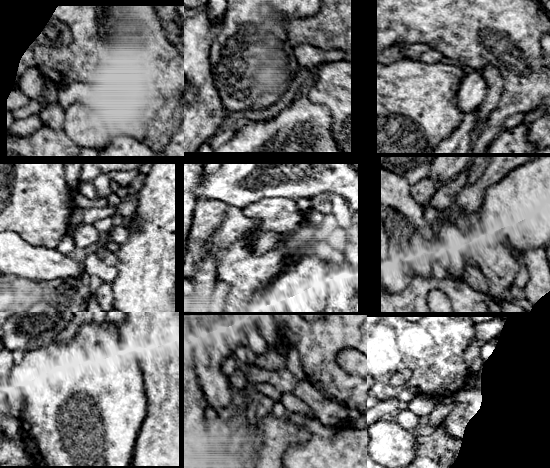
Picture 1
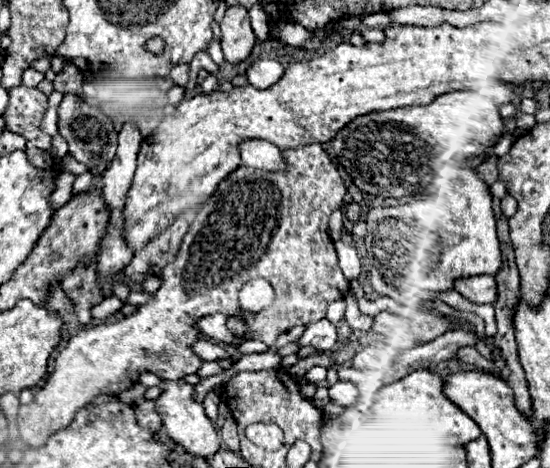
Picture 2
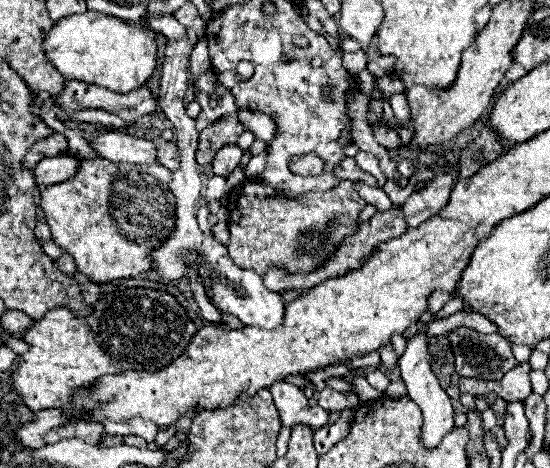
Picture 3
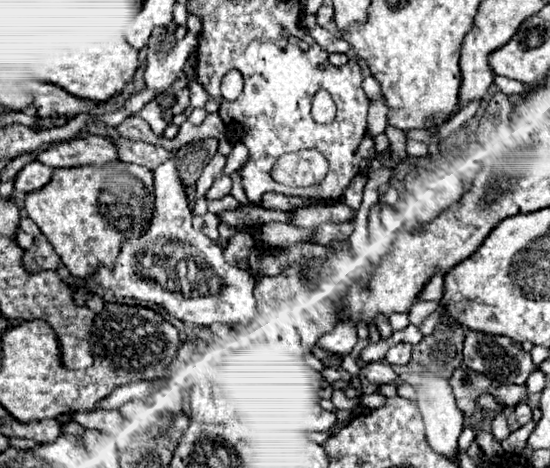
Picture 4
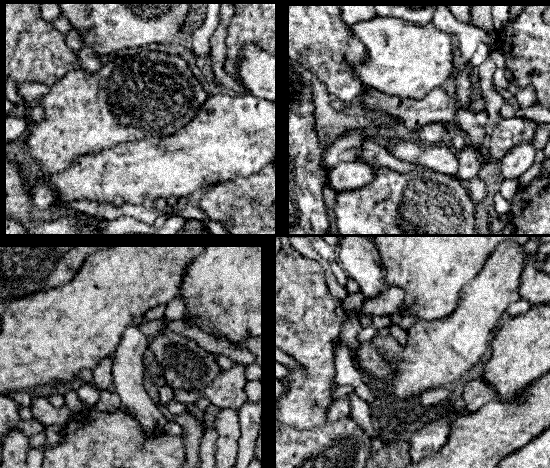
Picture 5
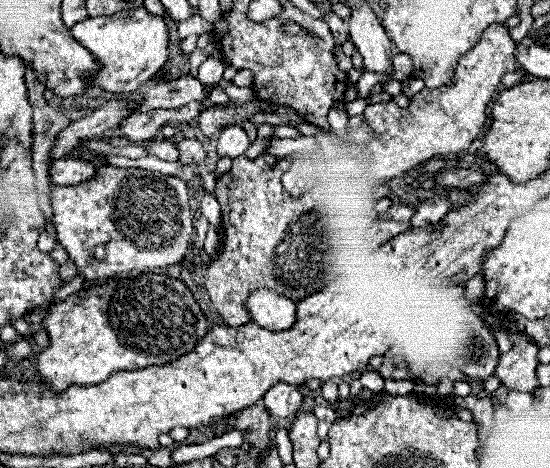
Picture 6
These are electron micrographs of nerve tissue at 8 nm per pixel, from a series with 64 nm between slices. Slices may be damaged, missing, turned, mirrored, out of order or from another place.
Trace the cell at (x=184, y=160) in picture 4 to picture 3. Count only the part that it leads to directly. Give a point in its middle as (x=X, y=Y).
(x=224, y=133)

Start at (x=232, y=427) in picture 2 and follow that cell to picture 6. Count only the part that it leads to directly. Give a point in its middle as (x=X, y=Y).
(x=337, y=27)

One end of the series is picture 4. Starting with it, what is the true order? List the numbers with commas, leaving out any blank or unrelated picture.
4, 1, 3, 5, 6, 2

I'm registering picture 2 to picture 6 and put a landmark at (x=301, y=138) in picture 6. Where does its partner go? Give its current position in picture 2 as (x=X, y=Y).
(x=255, y=340)

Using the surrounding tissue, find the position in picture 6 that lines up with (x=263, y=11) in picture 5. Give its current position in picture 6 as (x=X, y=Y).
(x=257, y=241)

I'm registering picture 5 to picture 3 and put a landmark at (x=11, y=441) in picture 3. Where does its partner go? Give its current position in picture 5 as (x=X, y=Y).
(x=16, y=211)

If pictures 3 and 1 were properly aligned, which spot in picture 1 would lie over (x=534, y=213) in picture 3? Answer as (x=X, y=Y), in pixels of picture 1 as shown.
(x=132, y=445)

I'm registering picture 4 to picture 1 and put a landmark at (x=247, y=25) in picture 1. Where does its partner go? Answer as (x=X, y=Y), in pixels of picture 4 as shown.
(x=104, y=362)

